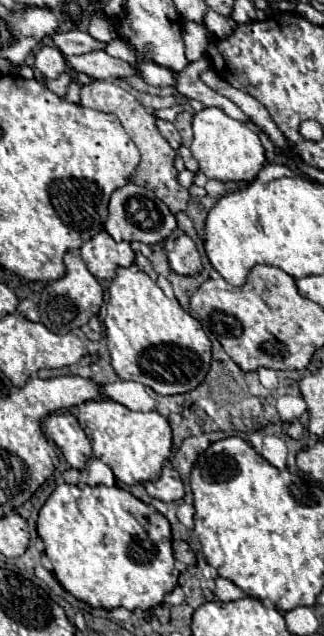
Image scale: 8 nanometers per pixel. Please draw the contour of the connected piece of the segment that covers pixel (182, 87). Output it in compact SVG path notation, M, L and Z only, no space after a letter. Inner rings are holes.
M206 57L189 63L183 71L175 73L175 89L187 99L197 99L207 107L213 105L213 107L223 109L229 117L233 117L237 121L249 121L249 117L235 103L231 103L227 97L215 93L211 87L207 87L201 81L201 73L212 67L212 63L209 63L209 59Z

